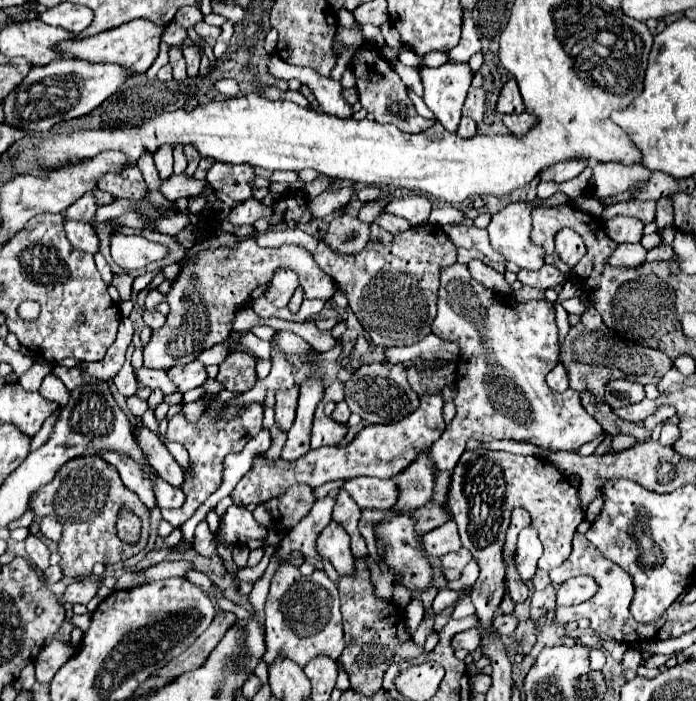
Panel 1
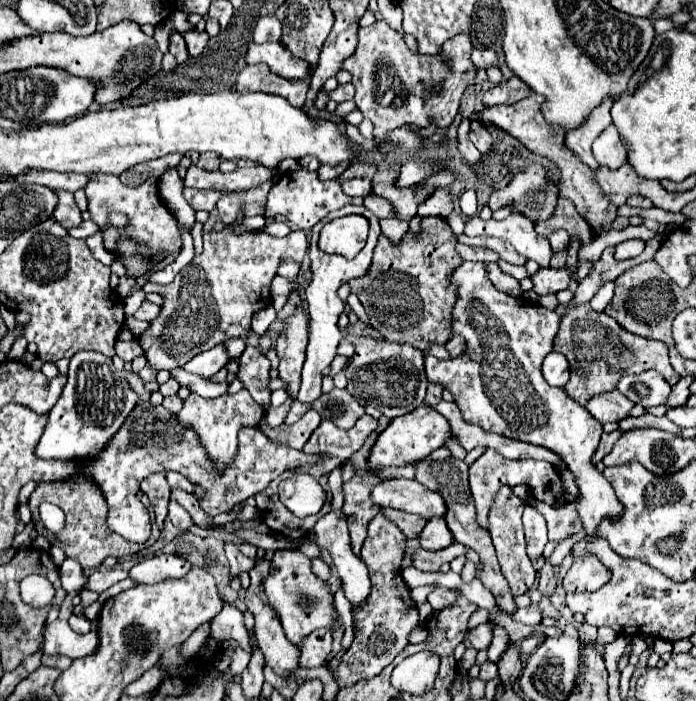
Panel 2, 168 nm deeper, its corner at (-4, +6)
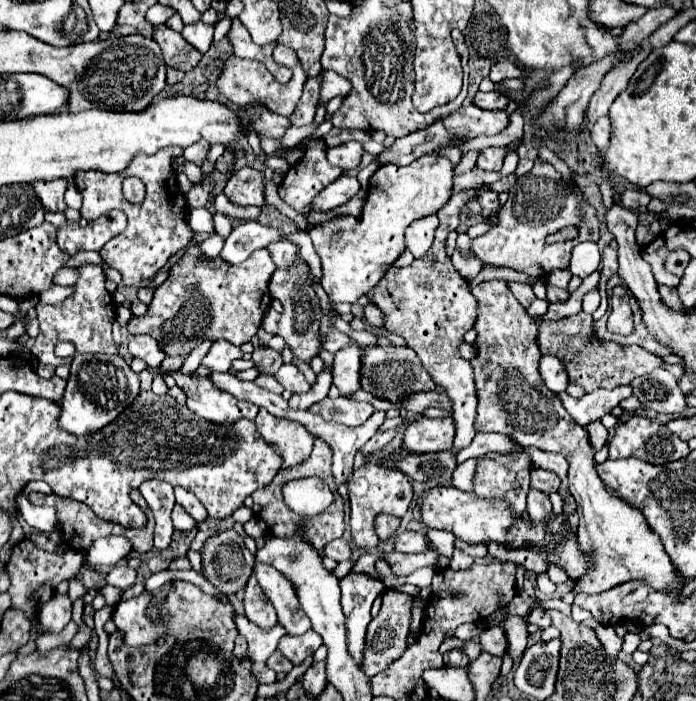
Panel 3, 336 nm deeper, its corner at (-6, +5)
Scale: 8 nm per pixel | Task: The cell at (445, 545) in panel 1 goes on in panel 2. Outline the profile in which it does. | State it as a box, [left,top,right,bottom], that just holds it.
[418,516,454,550]

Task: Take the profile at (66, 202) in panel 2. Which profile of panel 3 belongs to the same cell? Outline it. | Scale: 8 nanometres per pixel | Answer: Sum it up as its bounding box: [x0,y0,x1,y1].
[32,179,66,211]

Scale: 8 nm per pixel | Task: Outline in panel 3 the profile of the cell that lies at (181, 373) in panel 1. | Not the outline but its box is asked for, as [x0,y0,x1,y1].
[202,339,244,371]

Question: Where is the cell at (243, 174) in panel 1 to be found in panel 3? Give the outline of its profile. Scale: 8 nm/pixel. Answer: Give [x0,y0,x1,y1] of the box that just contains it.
[126,245,274,355]

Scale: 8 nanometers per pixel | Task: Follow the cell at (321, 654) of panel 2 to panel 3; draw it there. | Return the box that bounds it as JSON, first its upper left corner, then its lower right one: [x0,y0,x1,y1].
[278,631,322,665]

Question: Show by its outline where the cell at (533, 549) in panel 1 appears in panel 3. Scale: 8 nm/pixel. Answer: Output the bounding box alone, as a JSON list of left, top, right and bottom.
[528,489,552,521]

